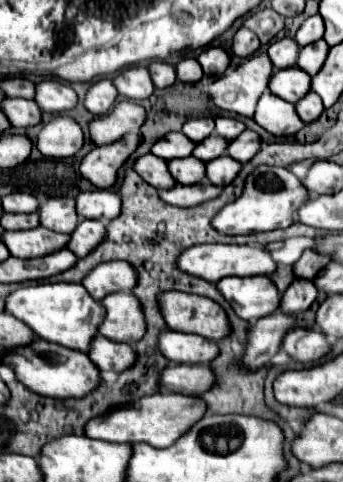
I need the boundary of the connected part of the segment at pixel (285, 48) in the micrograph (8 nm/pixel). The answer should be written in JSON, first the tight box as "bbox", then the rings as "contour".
{"bbox":[267,36,299,68],"contour":[[[287,36],[281,38],[281,40],[275,40],[269,46],[269,50],[267,50],[267,54],[269,54],[269,58],[271,58],[275,68],[289,68],[289,66],[293,66],[295,60],[297,60],[297,52],[299,52],[297,42],[287,38]]]}

